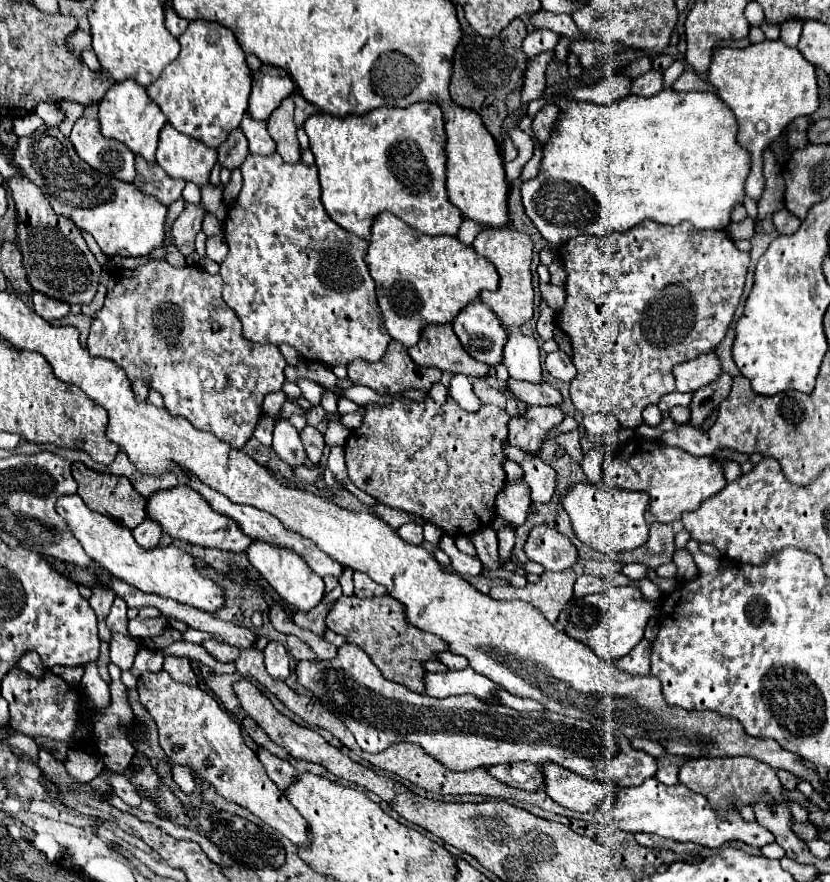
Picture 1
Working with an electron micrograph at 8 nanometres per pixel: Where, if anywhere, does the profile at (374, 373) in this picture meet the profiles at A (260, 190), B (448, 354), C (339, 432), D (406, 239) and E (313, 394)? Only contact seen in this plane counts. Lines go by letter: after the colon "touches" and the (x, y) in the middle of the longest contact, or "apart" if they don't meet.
A: touches (371, 361)
B: touches (419, 364)
C: apart
D: touches (400, 342)
E: apart

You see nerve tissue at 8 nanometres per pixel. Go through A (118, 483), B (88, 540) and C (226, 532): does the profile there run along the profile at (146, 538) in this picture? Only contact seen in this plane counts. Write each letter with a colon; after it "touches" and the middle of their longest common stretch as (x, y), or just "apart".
A: touches (140, 523)
B: touches (139, 544)
C: touches (157, 523)

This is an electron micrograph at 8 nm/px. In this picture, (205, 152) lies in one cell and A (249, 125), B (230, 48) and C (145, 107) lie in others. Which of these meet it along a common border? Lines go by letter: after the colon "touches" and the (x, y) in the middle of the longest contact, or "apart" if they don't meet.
A: apart
B: touches (190, 136)
C: touches (158, 141)

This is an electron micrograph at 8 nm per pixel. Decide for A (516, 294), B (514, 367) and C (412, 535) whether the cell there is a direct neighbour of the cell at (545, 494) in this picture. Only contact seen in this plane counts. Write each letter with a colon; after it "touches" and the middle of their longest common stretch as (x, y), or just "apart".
A: apart
B: apart
C: apart

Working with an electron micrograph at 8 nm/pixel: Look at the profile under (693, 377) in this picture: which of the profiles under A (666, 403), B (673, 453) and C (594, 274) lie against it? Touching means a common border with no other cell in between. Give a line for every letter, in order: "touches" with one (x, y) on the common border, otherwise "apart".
A: touches (683, 392)
B: apart
C: touches (683, 362)

